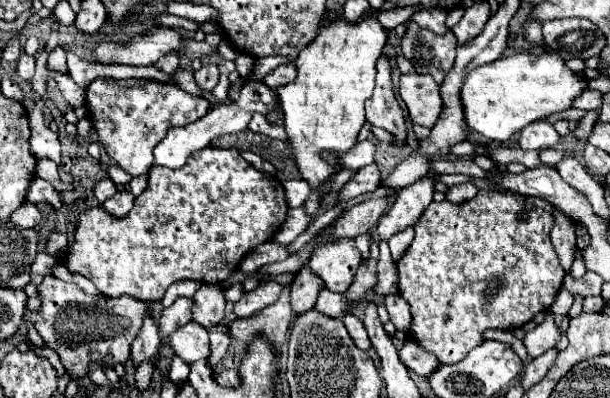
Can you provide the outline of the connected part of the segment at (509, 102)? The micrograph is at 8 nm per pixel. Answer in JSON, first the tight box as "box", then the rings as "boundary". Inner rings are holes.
{"box":[460,53,586,143],"boundary":[[[518,53],[514,57],[500,57],[494,63],[476,67],[466,75],[460,87],[460,101],[468,129],[484,135],[490,141],[506,143],[514,133],[528,123],[548,119],[550,115],[572,107],[576,95],[586,89],[586,81],[570,71],[558,53],[542,53],[540,57]]]}

